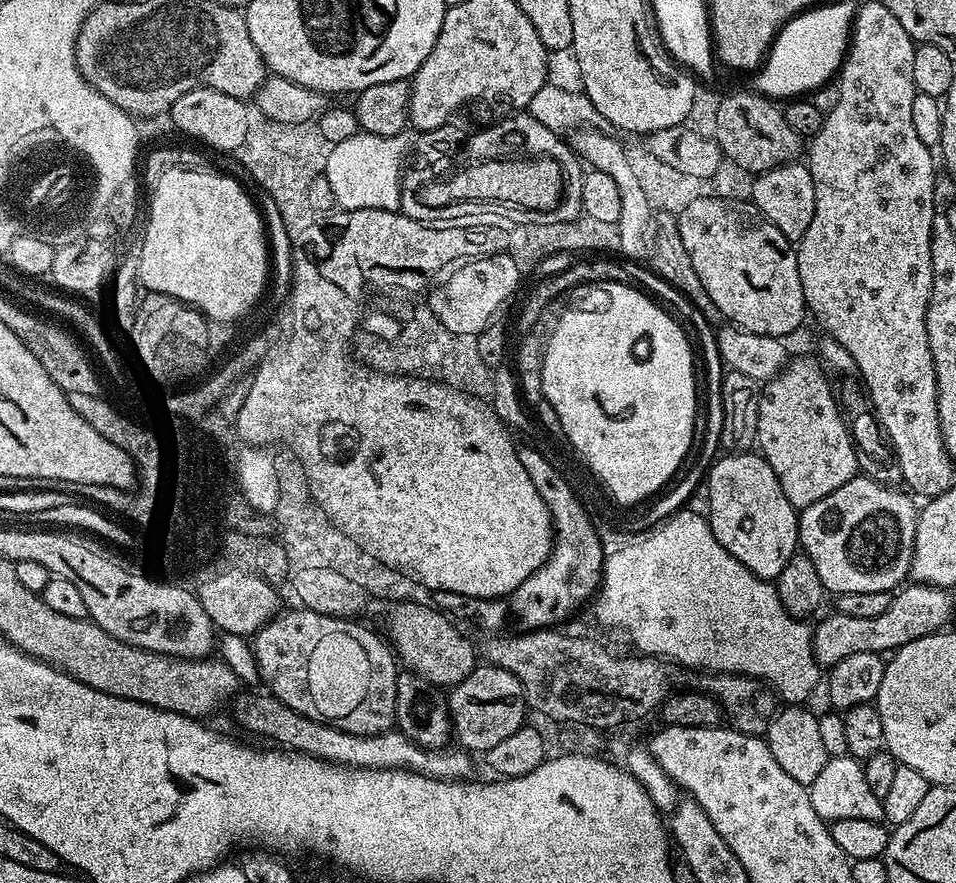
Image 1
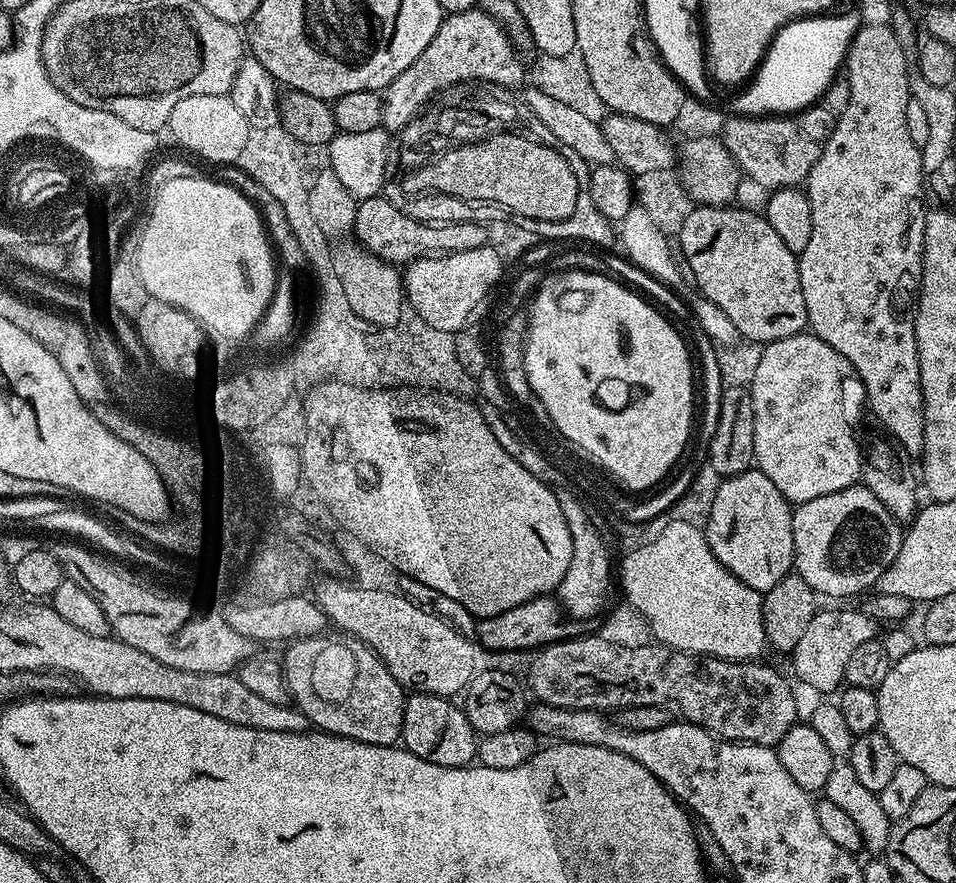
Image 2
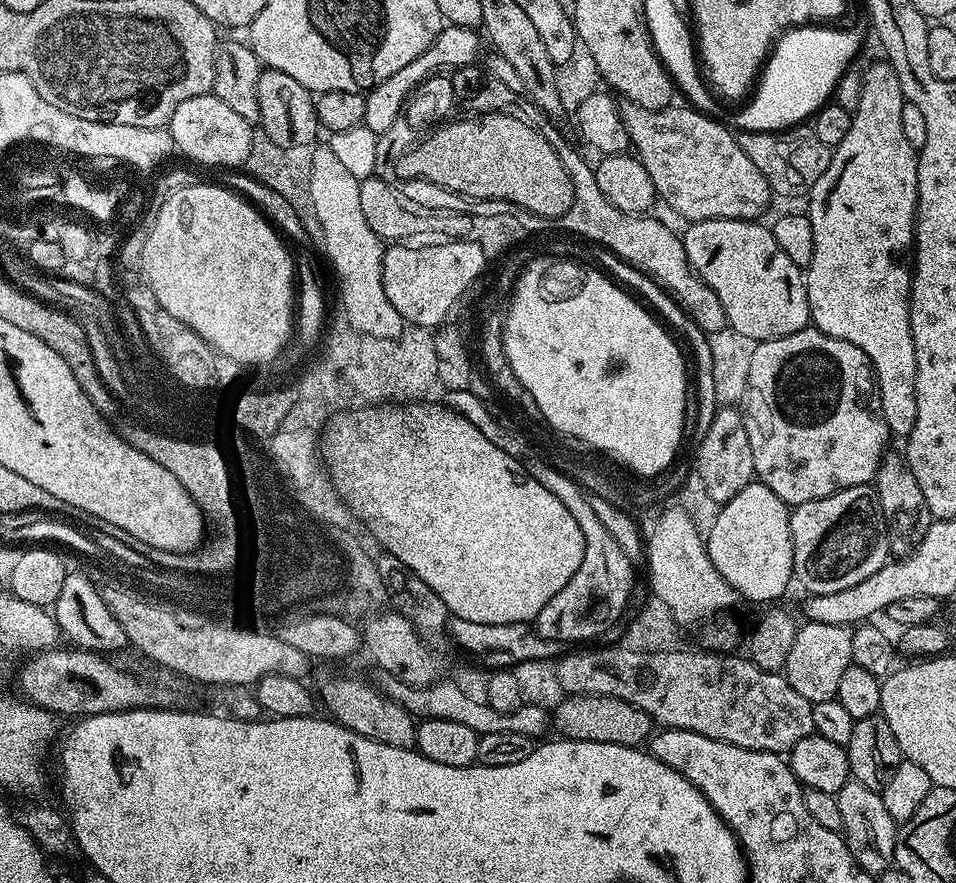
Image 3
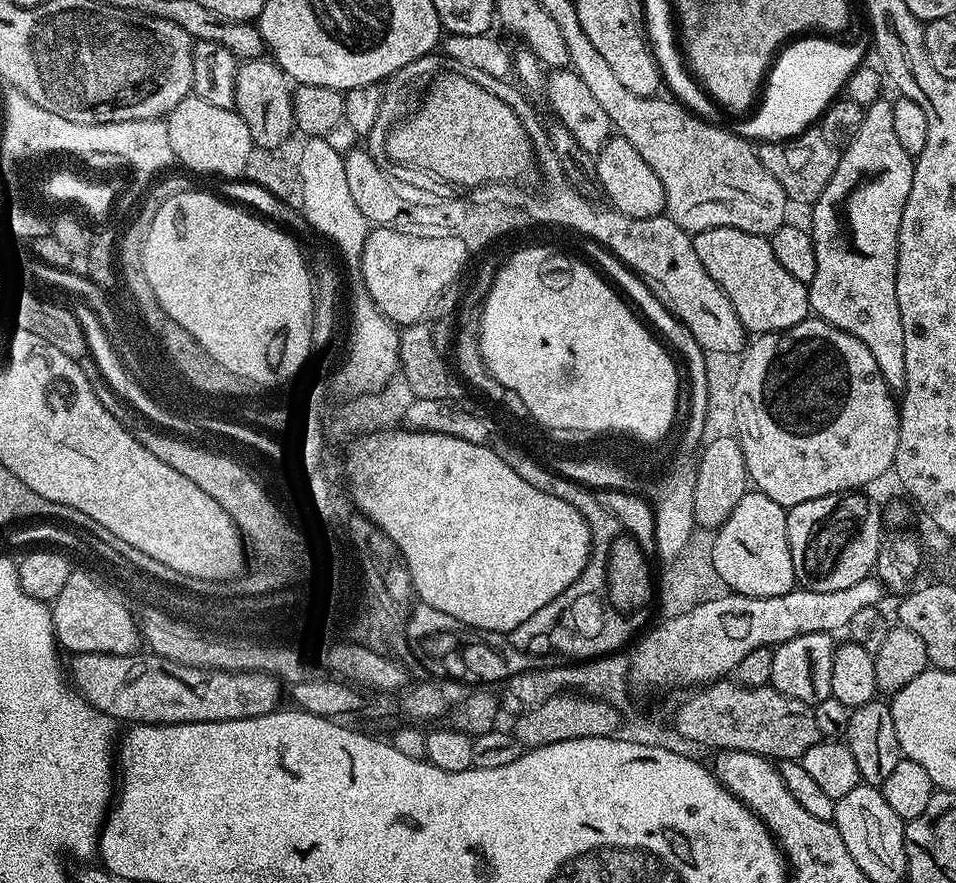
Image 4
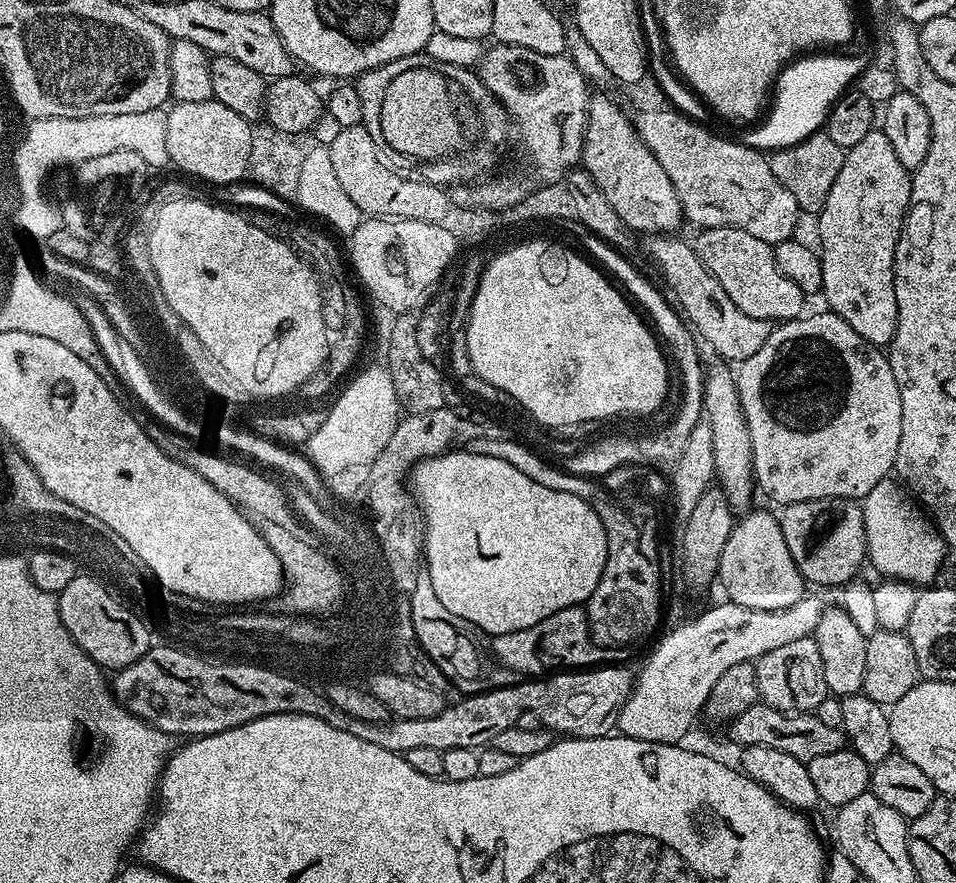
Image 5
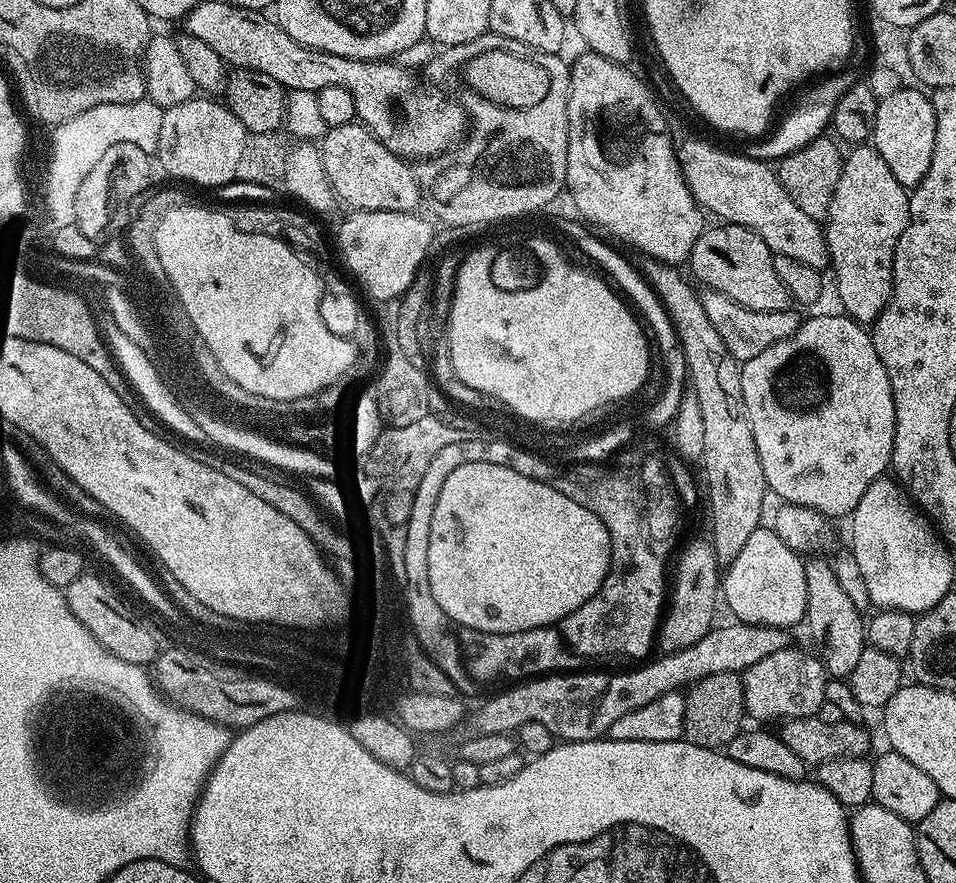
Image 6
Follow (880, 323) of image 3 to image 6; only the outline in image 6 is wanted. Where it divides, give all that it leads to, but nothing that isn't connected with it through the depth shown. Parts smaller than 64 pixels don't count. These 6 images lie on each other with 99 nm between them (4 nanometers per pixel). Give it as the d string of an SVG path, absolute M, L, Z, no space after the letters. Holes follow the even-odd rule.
M856 146L852 153L844 156L842 174L838 178L838 186L834 186L834 198L830 202L830 210L826 217L826 239L831 271L836 271L836 292L840 295L840 304L845 313L853 320L868 326L871 325L888 305L892 297L892 267L896 257L898 238L902 238L902 230L908 225L909 189L901 186L898 178L886 166L882 154L871 146Z

